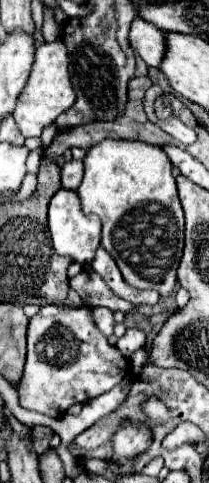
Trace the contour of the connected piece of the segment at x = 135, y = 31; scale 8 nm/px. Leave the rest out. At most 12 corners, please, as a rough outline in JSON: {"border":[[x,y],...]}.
{"border":[[135,17],[129,43],[147,65],[163,59],[163,31]]}

